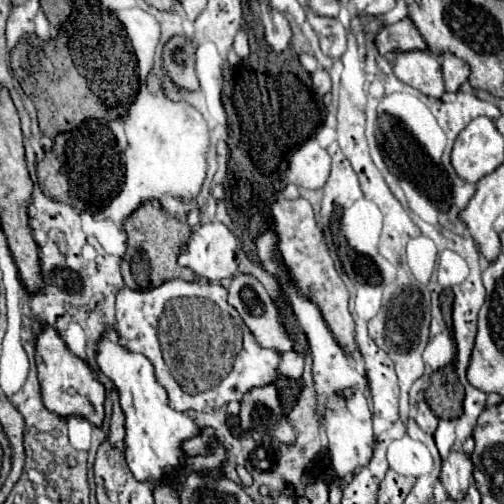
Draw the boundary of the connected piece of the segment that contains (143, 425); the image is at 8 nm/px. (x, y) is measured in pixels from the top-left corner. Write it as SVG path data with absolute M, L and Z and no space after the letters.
M103 332L97 340L97 364L101 372L111 378L115 390L119 394L119 404L125 414L125 460L129 470L137 480L143 482L159 482L165 472L171 472L177 464L185 462L189 472L207 472L211 476L219 476L225 466L225 448L219 442L211 444L209 456L181 456L181 440L195 436L199 426L191 422L183 412L177 412L169 406L169 396L165 388L157 382L153 364L139 352L131 352L125 348L115 332Z

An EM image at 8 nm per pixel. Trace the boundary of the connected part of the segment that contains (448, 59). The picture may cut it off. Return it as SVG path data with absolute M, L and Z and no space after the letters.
M443 56L441 70L443 70L443 80L445 80L445 90L447 92L457 92L459 86L469 76L469 66L457 56Z

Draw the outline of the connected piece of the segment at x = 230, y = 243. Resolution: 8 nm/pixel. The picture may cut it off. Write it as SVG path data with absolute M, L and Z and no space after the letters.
M197 224L181 248L179 264L191 268L199 278L211 282L229 278L237 272L237 240L225 224Z

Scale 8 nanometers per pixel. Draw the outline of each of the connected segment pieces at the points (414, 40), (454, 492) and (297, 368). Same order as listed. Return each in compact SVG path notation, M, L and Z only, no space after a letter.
M403 18L391 26L383 26L381 32L373 38L373 42L375 42L379 54L387 54L397 48L401 48L401 50L427 48L411 18Z
M463 450L451 452L447 458L443 458L439 478L449 496L457 498L457 496L465 494L465 488L469 488L471 478L473 478L471 470L473 470L471 456L465 454Z
M285 352L283 360L281 360L281 368L279 368L281 376L287 378L301 378L303 374L303 356L297 352Z

